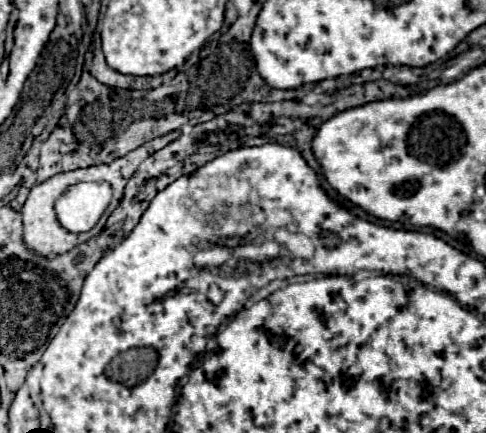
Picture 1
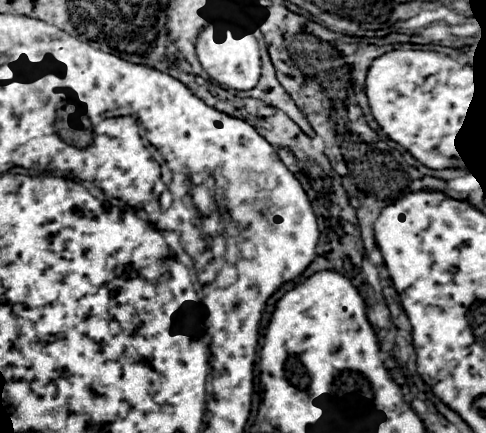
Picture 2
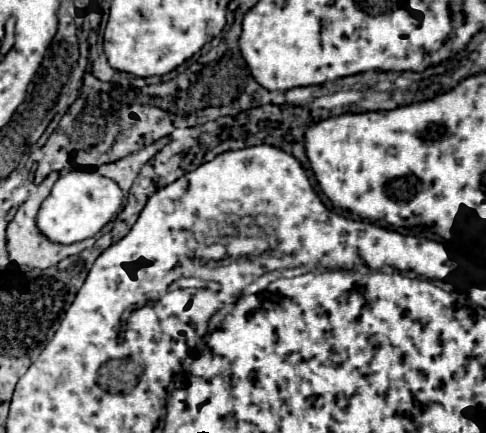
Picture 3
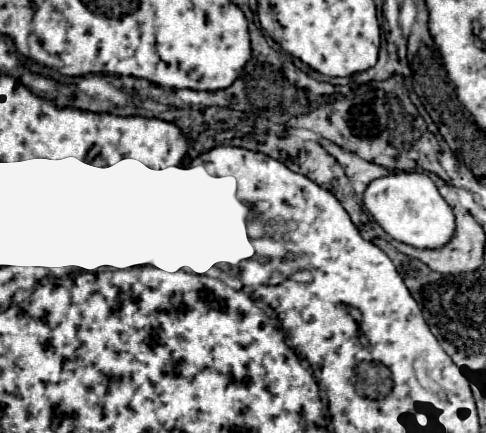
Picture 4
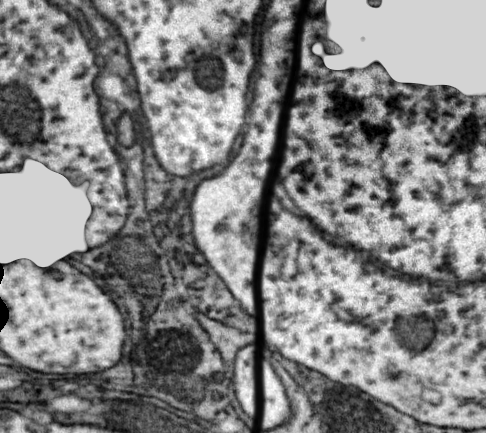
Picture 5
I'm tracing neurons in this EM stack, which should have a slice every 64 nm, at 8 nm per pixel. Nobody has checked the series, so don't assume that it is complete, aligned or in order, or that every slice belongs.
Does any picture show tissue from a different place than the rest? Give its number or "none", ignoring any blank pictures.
none

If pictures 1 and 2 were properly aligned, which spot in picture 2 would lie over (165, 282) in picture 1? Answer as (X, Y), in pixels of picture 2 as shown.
(166, 149)

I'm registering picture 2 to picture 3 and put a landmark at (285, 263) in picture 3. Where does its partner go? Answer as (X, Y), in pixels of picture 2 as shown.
(204, 265)

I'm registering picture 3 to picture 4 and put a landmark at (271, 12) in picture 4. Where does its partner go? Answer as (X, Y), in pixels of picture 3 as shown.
(214, 12)

